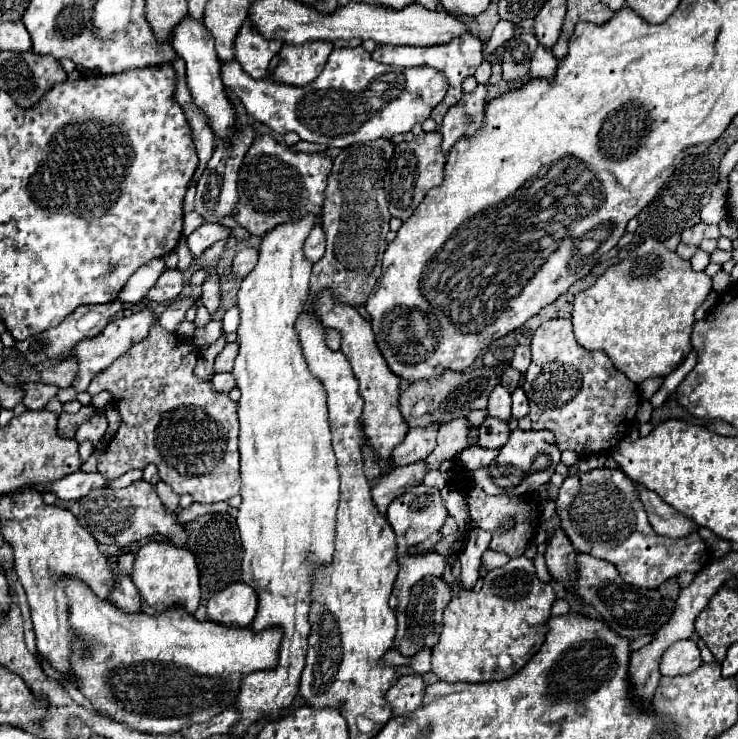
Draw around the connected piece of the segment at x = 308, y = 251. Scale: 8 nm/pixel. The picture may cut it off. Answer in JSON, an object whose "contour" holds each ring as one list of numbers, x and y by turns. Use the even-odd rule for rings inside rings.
{"contour":[[315,225,311,229,309,237,305,239,303,251,305,251,305,257,309,261,313,261,313,263,319,261,319,257,323,257,323,253,325,253,325,235,323,235,323,227,321,225]]}

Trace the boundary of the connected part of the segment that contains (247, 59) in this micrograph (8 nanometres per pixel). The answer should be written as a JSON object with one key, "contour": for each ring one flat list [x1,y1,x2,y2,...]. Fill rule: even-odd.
{"contour":[[245,21,239,29,239,39,235,39,235,59,253,79,263,79,267,77,267,67,281,45,283,43,275,43,275,39,263,39,263,35,251,31,251,23]]}

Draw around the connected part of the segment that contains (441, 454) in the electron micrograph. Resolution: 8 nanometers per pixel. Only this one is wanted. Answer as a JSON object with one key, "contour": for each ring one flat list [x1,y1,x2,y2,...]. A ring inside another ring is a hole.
{"contour":[[465,419,443,423,439,427,437,447,425,459,427,469,439,469,443,461,453,459,461,449,465,449,467,447,465,445,467,443,467,433,469,433,469,423,465,423]]}

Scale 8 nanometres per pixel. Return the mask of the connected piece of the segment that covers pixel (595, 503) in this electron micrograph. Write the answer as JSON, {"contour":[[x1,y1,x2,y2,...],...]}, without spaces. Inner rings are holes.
{"contour":[[601,467,567,477,559,489,555,505,557,515,561,517,561,527,575,551,611,561,629,585,655,589,683,571,699,573,709,563,707,547,699,535,669,539,653,531,635,485,619,469]]}

